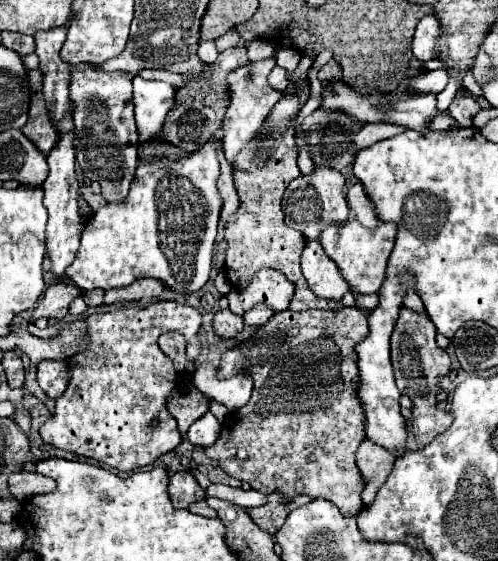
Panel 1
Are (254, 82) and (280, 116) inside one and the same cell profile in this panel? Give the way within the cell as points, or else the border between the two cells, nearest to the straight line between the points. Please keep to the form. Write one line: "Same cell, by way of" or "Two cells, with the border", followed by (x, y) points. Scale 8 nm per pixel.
Two cells, with the border (258, 138), (272, 108), (280, 100), (288, 96), (289, 92), (287, 91)

